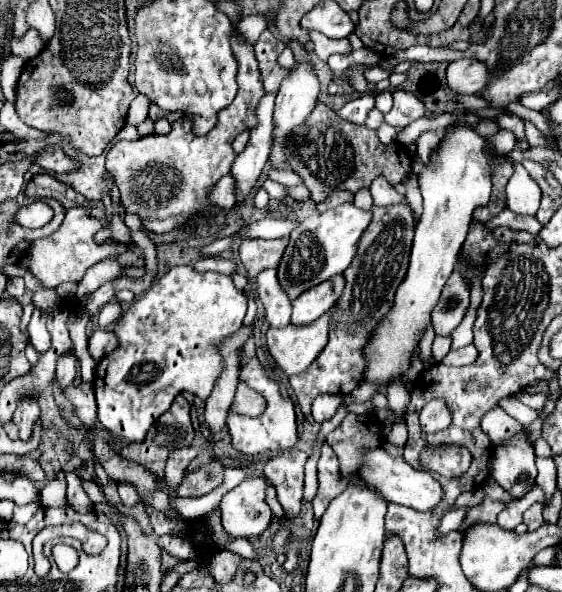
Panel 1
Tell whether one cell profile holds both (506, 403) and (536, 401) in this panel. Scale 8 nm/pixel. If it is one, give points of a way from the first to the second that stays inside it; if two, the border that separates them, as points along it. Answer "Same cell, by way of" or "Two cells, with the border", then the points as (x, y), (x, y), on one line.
Two cells, with the border (513, 396), (519, 402), (539, 412)

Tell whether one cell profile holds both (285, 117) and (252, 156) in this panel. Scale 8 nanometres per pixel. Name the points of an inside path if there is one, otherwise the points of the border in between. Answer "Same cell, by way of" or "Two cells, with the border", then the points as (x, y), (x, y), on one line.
Two cells, with the border (268, 161), (269, 153), (271, 152), (273, 146), (273, 137), (276, 129), (276, 123), (274, 120), (275, 93)

